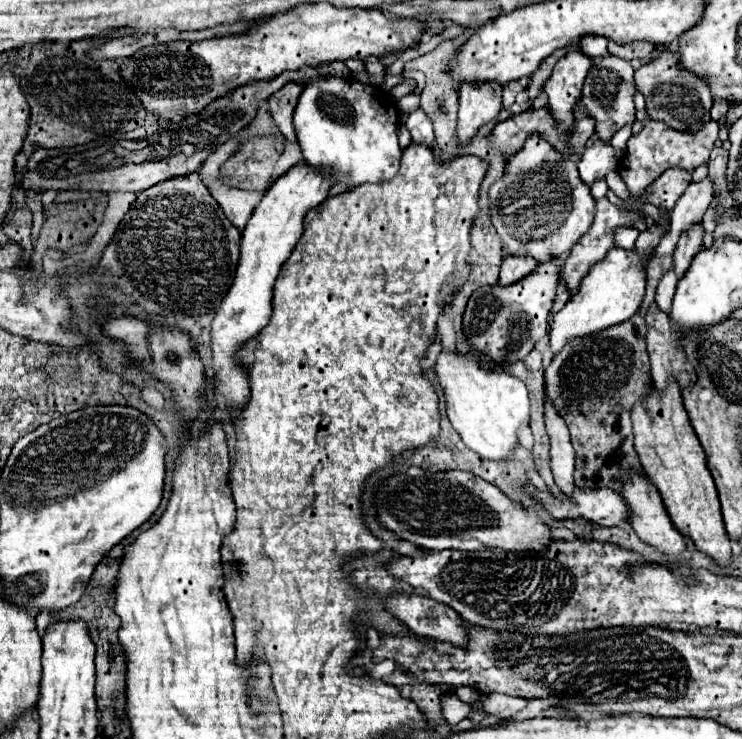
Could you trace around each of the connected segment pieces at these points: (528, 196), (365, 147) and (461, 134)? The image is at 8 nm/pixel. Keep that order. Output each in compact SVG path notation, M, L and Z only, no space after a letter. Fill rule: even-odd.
M533 132L521 150L507 162L505 174L489 188L491 222L505 242L507 254L529 254L537 262L563 258L589 230L595 218L595 198L589 186L579 180L579 154L559 154ZM533 238L533 240L523 240Z
M319 76L303 88L293 126L305 162L313 168L329 168L333 172L333 182L347 178L349 188L355 188L365 182L389 180L399 170L399 110L395 100L381 88L361 84L353 78Z
M481 82L481 84L461 84L459 88L459 126L457 140L461 146L467 146L477 130L493 120L501 104L503 86L497 82Z

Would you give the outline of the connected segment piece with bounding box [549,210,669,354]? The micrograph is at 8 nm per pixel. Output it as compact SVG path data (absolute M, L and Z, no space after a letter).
M661 210L661 220L639 234L633 250L621 250L619 246L613 246L611 252L599 260L599 264L593 264L589 268L589 274L585 280L581 280L579 292L565 304L561 312L553 316L549 336L551 336L551 350L553 354L561 352L561 348L577 336L593 334L601 328L609 328L613 324L621 324L629 320L641 306L641 300L645 296L647 286L647 272L645 266L649 258L653 256L657 244L661 242L665 230L669 228L669 216Z

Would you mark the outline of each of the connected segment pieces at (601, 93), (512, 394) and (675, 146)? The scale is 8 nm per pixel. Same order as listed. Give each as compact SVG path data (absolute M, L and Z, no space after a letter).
M607 56L605 60L595 60L593 68L589 70L581 94L581 102L587 110L589 116L595 118L595 134L601 140L611 140L611 136L623 128L625 124L635 122L635 104L633 104L633 94L635 94L635 82L633 82L633 66L617 56Z
M441 350L433 370L447 402L447 416L463 442L487 460L501 460L517 444L517 430L529 422L529 394L525 384L511 374L483 368L479 360L457 350Z
M647 120L645 128L639 134L633 134L627 140L627 150L625 156L619 162L619 174L623 178L623 182L627 184L629 192L631 192L631 202L629 206L639 206L635 200L637 196L641 196L645 192L645 188L657 180L665 170L669 168L683 168L683 170L695 170L697 166L705 164L709 160L709 154L715 146L717 140L717 130L719 124L715 120L709 120L699 132L689 134L689 132L679 132L669 128L663 122L657 120Z

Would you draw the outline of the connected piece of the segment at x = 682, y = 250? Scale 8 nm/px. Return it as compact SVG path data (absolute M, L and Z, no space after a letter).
M695 224L691 230L687 230L685 234L681 234L677 248L673 252L673 260L675 260L675 272L681 278L685 274L685 270L689 268L693 256L701 250L703 246L703 226Z

